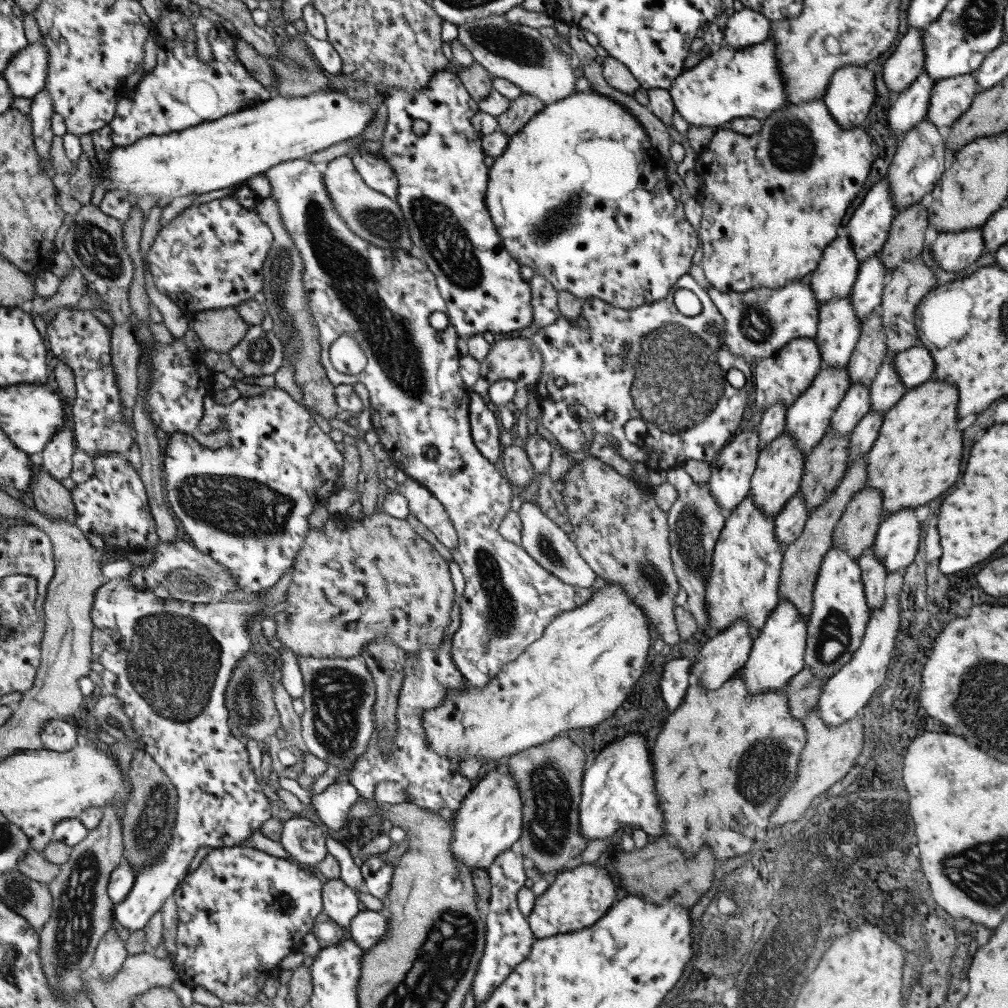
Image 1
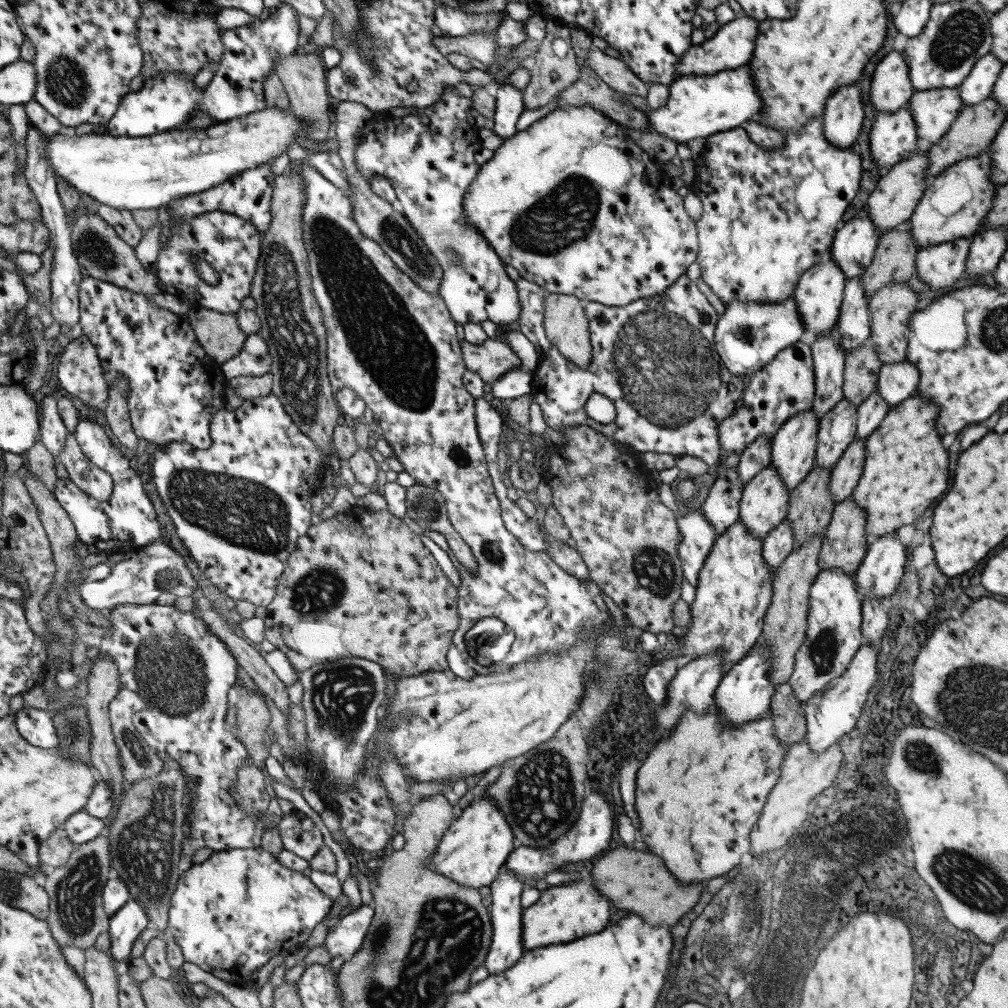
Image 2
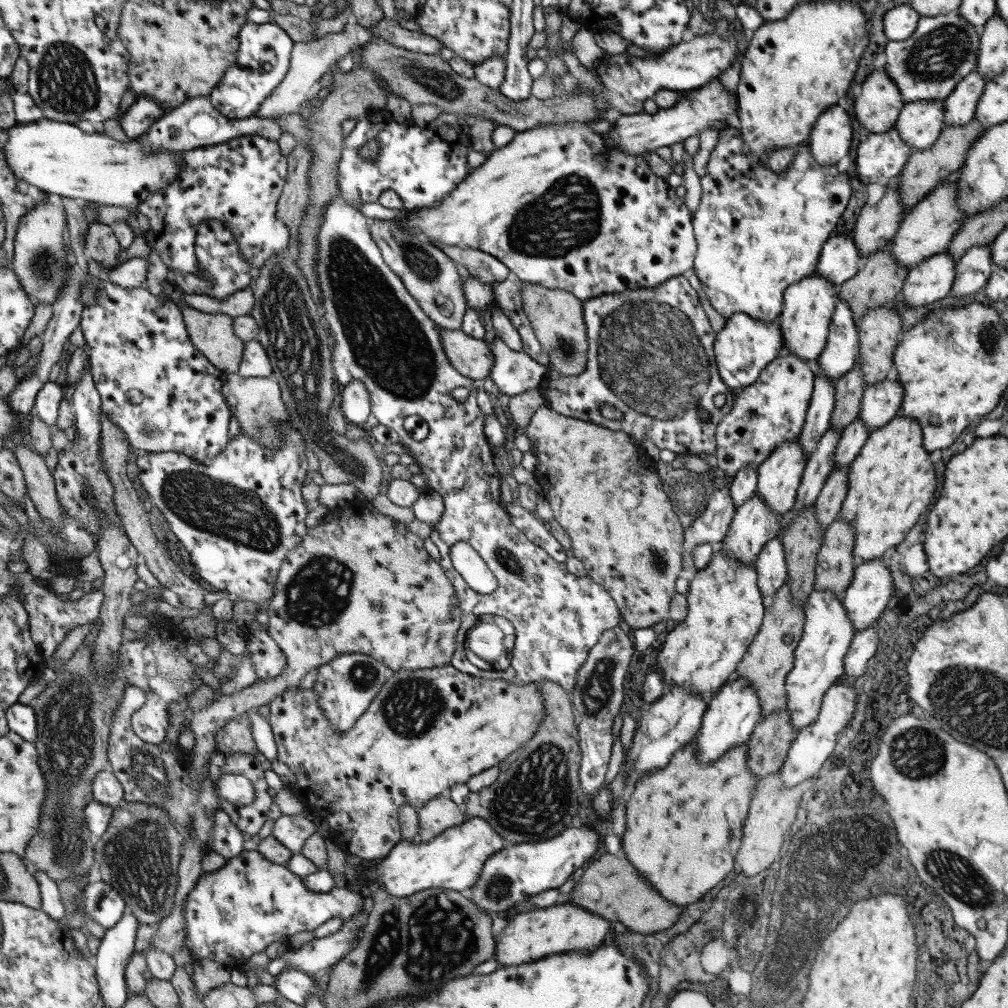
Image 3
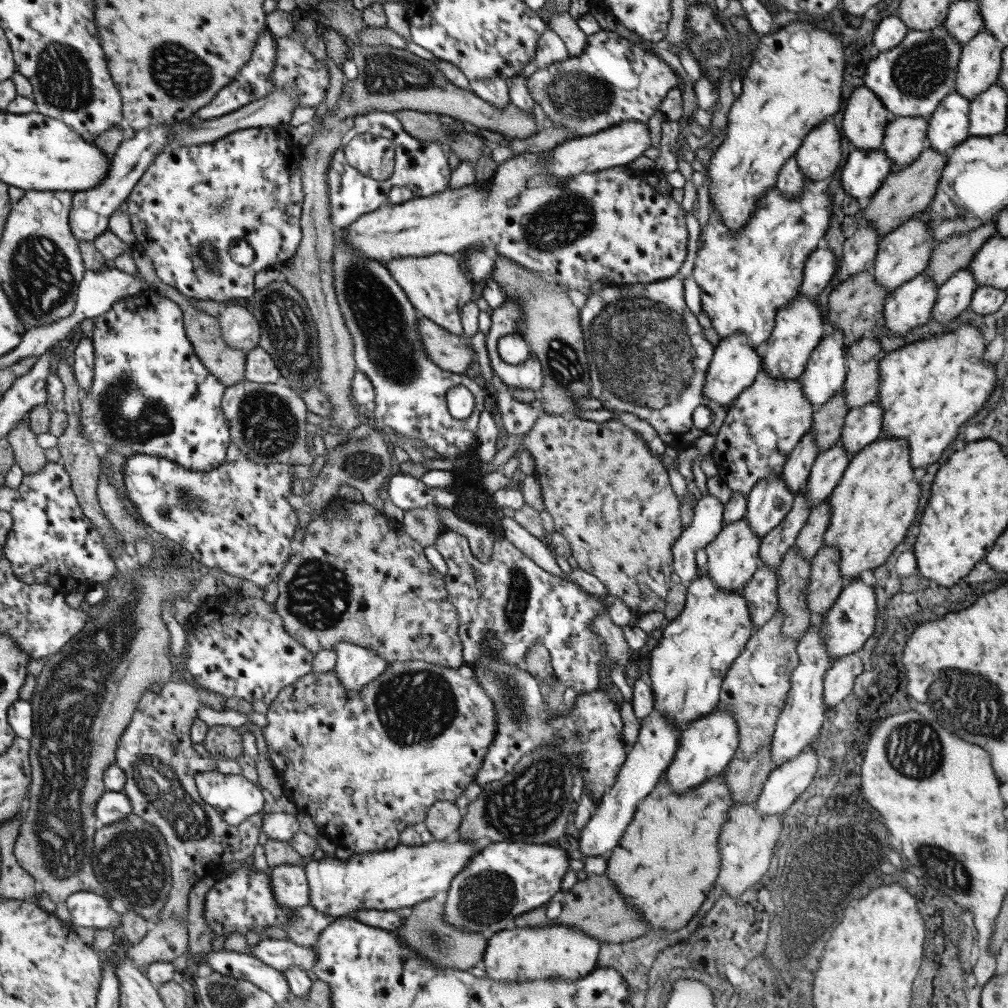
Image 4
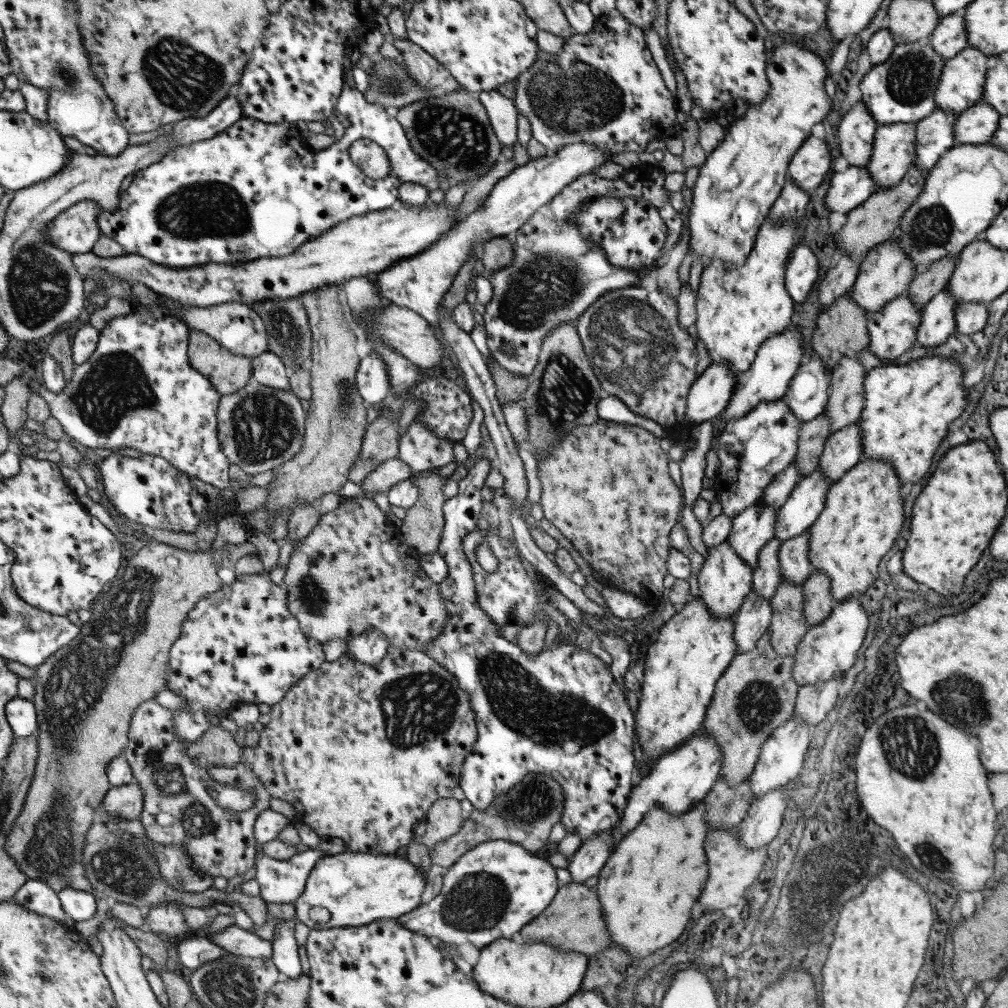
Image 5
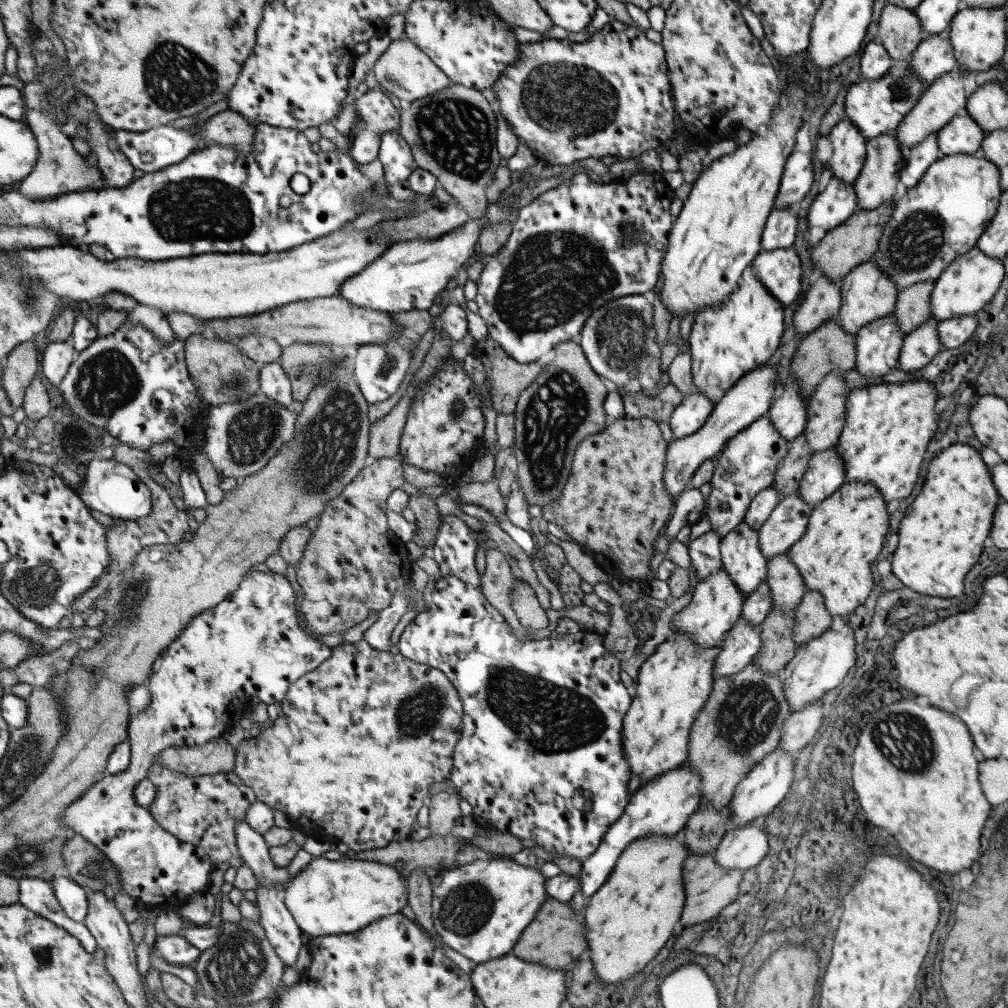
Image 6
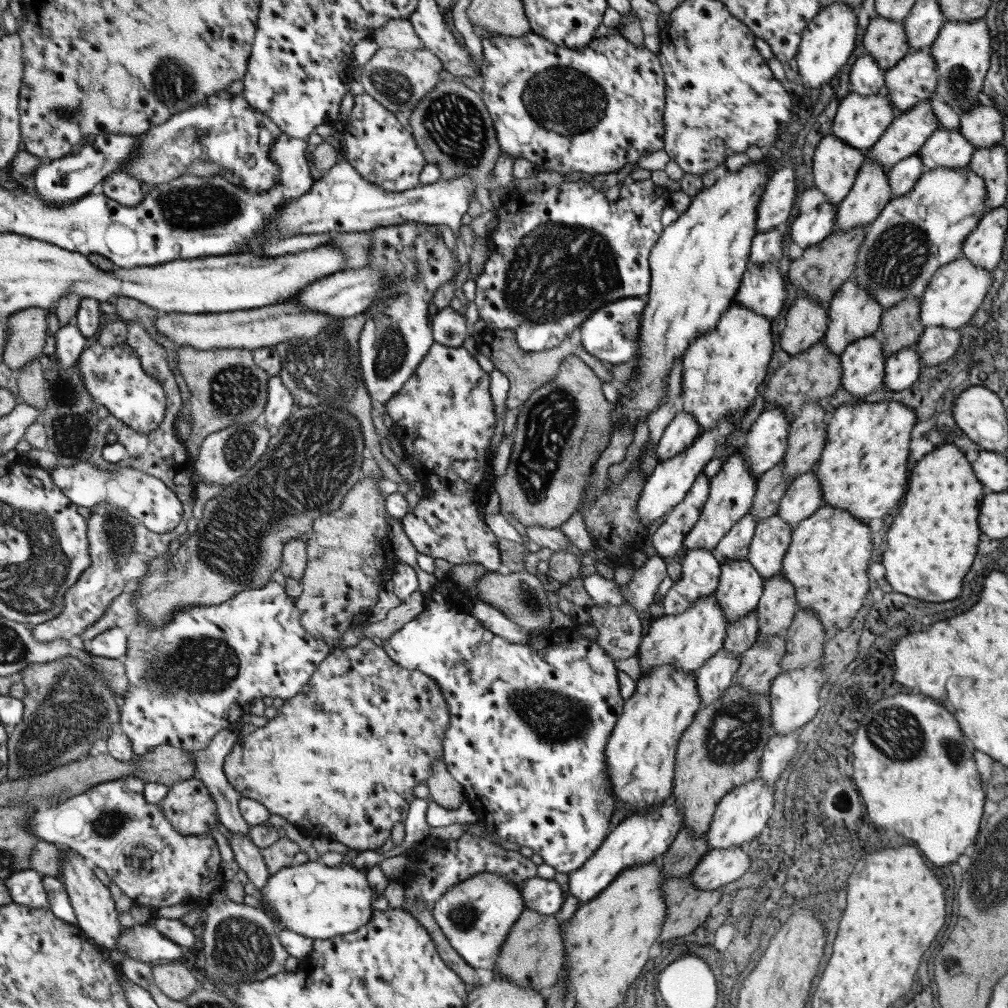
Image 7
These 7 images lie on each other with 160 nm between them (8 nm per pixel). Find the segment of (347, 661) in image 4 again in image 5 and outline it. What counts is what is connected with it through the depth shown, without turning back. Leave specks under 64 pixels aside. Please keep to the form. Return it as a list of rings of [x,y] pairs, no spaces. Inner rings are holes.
[[[365,630],[347,642],[345,653],[352,659],[368,665],[376,665],[389,647],[379,630]]]

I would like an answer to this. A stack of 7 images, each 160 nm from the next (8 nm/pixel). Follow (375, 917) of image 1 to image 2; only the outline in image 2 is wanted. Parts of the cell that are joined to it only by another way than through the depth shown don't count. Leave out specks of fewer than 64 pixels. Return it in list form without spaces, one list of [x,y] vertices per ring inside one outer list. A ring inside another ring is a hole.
[[[361,903],[357,909],[342,916],[334,927],[325,933],[323,948],[332,958],[355,954],[361,946],[373,913],[372,908]]]

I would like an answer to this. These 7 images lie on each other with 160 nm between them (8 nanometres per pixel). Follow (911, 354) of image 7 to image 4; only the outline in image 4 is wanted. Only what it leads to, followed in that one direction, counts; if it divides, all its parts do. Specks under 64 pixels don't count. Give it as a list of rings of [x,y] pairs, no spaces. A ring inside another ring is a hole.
[[[962,268],[936,288],[936,299],[930,310],[932,320],[945,324],[968,308],[973,291],[977,288],[971,271]]]

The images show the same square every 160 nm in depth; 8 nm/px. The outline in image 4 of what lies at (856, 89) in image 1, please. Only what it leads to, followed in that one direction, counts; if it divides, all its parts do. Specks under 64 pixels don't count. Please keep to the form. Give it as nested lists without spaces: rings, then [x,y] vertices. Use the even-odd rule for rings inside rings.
[[[827,121],[807,132],[794,155],[800,173],[813,181],[832,175],[841,160],[841,138]]]

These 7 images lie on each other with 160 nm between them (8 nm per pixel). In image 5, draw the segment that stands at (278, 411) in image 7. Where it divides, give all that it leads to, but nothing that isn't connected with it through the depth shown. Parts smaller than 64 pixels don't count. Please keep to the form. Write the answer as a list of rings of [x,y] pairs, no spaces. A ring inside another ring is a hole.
[[[268,350],[250,358],[251,380],[269,388],[289,390],[285,366]]]

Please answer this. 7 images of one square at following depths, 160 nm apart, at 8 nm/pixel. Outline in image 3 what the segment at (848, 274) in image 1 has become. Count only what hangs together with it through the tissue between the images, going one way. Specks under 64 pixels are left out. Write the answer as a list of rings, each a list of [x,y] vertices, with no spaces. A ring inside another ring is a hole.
[[[813,274],[784,288],[781,312],[777,318],[784,353],[793,353],[799,359],[812,364],[820,356],[826,341],[828,324],[834,311],[831,288],[833,284],[825,280],[823,276]]]

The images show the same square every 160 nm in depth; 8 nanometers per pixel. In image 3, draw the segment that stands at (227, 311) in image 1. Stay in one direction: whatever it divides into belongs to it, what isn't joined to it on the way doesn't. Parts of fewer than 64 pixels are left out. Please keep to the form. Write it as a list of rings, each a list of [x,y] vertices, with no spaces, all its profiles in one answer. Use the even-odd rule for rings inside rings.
[[[166,280],[163,282],[163,294],[180,308],[188,339],[197,351],[217,370],[223,372],[225,376],[236,373],[241,361],[244,343],[233,334],[232,317],[222,312],[207,314],[199,312],[199,310],[195,310],[194,308],[183,306],[179,302],[179,299],[181,299],[179,295],[183,294],[179,290],[174,289]]]

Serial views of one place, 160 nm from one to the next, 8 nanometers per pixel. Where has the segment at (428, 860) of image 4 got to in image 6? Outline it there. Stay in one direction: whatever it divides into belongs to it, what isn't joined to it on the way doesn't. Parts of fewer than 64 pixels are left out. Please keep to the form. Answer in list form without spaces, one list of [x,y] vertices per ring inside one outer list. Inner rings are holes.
[[[315,857],[304,869],[298,870],[280,891],[285,908],[290,912],[295,924],[309,937],[339,935],[355,932],[375,919],[401,912],[406,904],[406,883],[399,870],[393,865],[381,864],[371,860],[339,859],[327,860]]]

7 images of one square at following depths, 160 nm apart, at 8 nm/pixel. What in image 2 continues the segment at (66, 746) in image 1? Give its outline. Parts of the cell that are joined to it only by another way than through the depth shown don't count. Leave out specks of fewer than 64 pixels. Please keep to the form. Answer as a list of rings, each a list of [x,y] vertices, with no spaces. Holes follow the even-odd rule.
[[[22,708],[12,713],[17,734],[35,747],[55,749],[58,736],[47,711]]]

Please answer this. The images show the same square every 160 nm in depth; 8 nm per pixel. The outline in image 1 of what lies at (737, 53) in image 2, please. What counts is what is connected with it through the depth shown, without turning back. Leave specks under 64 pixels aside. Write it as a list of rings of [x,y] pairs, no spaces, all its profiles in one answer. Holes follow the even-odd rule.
[[[750,8],[734,11],[728,15],[723,29],[723,46],[745,48],[764,41],[769,37],[769,23],[768,18]]]

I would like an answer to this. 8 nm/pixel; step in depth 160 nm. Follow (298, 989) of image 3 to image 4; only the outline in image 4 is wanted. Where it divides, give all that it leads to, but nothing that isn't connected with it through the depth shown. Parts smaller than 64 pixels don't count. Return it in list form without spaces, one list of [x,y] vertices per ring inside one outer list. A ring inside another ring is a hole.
[[[223,948],[221,950],[210,949],[204,956],[204,962],[208,964],[210,971],[229,975],[237,980],[248,980],[272,996],[273,1000],[280,1005],[291,995],[288,982],[282,973],[263,964],[253,955],[227,951]]]

